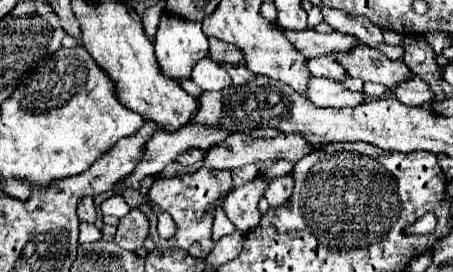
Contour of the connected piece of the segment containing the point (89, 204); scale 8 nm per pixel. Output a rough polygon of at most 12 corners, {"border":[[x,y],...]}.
{"border":[[93,196],[79,200],[77,216],[81,222],[95,222]]}

